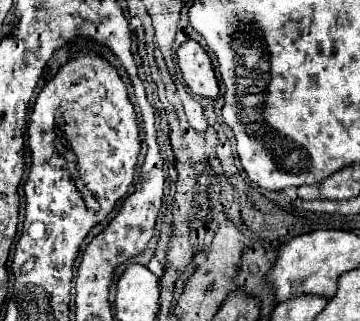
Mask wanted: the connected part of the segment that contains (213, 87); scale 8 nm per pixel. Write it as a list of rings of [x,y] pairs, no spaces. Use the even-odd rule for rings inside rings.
[[[188,41],[178,49],[178,65],[182,69],[186,85],[194,95],[210,99],[220,97],[220,85],[214,65],[198,41]]]

